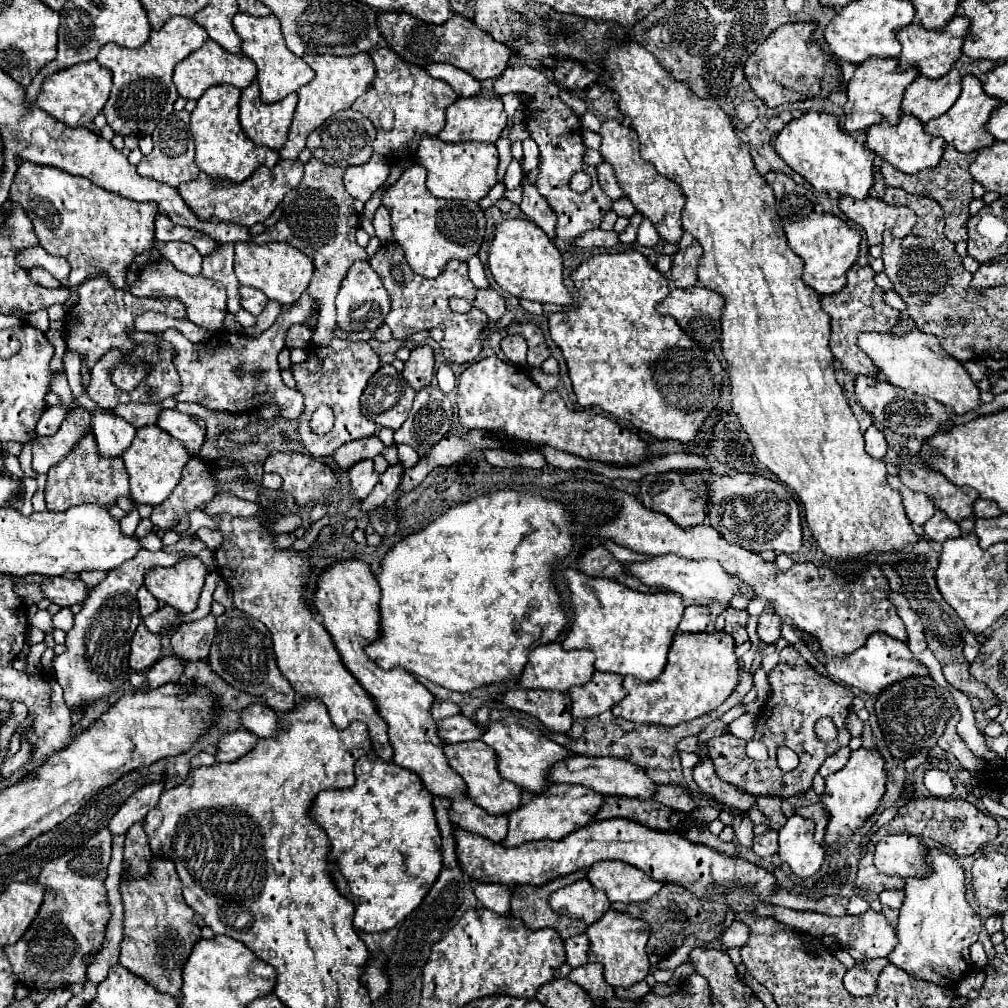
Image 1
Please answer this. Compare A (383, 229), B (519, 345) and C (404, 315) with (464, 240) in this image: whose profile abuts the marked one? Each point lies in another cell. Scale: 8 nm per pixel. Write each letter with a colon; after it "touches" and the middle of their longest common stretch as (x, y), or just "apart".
A: touches (390, 220)
B: apart
C: touches (419, 273)

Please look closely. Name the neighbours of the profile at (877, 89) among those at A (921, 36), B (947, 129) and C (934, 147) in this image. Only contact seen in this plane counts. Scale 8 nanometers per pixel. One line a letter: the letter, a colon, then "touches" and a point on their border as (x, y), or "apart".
A: touches (906, 69)
B: apart
C: touches (885, 122)

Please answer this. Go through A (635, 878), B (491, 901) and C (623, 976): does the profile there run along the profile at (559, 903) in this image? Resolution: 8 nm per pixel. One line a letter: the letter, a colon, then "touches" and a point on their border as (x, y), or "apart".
A: touches (598, 889)
B: apart
C: touches (599, 917)

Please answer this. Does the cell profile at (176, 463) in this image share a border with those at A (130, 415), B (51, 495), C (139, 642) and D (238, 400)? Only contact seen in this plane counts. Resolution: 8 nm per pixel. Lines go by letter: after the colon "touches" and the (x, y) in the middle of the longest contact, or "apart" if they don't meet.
A: touches (146, 425)
B: touches (127, 474)
C: apart
D: apart

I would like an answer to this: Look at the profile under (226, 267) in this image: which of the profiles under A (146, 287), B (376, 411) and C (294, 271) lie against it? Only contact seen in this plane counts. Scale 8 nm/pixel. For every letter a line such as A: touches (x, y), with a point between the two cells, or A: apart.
A: touches (219, 284)
B: apart
C: touches (233, 266)

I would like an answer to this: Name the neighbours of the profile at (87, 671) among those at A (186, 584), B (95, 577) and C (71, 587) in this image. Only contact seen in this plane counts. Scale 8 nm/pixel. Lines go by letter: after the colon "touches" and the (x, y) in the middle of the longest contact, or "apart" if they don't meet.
A: touches (164, 566)
B: touches (101, 581)
C: touches (87, 597)

